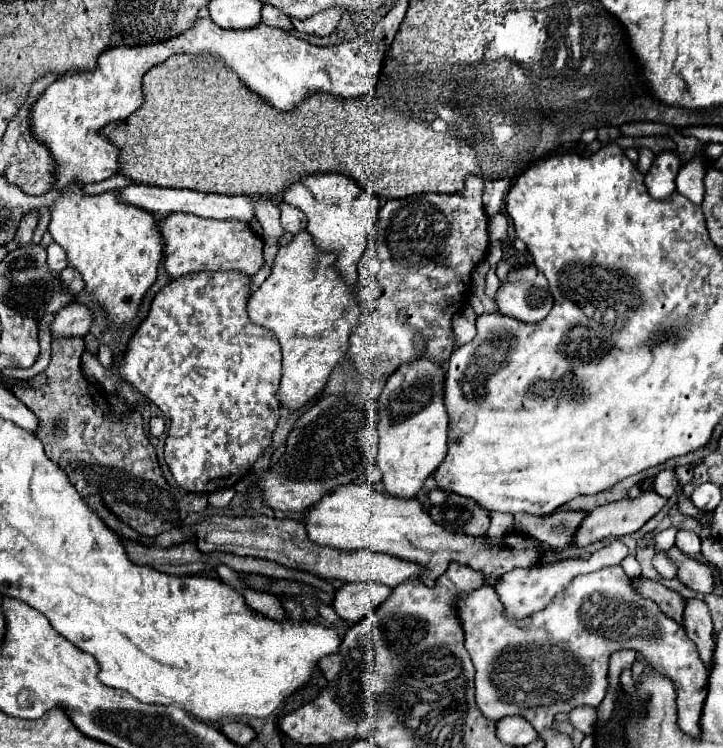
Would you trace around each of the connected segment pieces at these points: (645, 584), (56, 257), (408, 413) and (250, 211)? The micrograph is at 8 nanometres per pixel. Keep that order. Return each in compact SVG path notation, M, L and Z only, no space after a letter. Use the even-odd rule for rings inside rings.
M645 577L635 579L635 585L639 587L639 591L643 591L643 595L647 595L649 599L655 599L667 617L675 619L683 627L683 611L685 611L685 601L687 601L683 595L667 589L659 581L651 581Z
M53 241L53 243L47 247L47 253L49 253L49 259L47 259L49 271L51 271L53 275L59 275L59 273L67 267L67 255L65 255L65 249L59 247L59 245Z
M415 359L407 365L401 365L389 379L385 389L379 395L379 455L377 465L383 473L383 485L389 495L395 497L417 497L423 487L423 481L435 473L439 463L447 455L447 425L449 415L445 407L445 367L429 361Z
M133 183L125 189L121 189L121 199L129 205L139 205L147 211L153 213L193 213L199 217L215 217L215 219L223 219L223 217L231 217L231 219L239 219L245 223L251 223L255 219L255 209L253 197L243 197L243 195L217 195L217 193L199 193L199 191L191 191L191 189L167 189L167 187L153 187L153 185L141 185L141 183Z

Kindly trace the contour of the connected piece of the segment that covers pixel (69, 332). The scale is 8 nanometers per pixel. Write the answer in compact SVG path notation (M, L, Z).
M71 303L57 311L51 333L57 337L85 337L93 321L93 311L83 303Z

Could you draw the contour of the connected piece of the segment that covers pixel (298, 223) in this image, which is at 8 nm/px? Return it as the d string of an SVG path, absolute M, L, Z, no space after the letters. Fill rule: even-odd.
M281 203L281 225L285 231L295 235L301 229L305 229L305 223L307 223L307 217L299 207L289 205L289 203Z

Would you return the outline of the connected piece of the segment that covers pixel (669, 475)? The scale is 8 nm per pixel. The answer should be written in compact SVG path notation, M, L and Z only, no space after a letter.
M663 469L653 483L655 491L663 497L673 497L675 495L675 487L677 487L677 475L673 469Z

